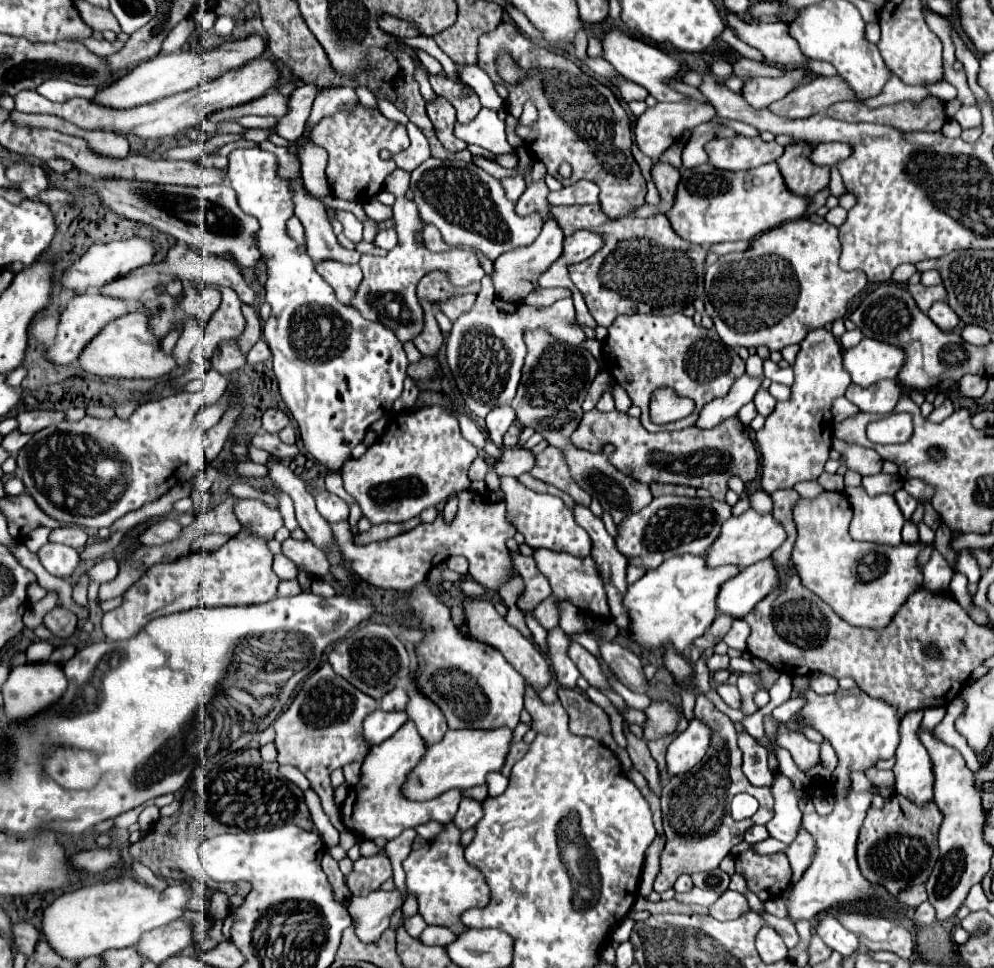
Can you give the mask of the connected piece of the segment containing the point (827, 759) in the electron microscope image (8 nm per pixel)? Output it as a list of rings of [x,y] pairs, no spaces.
[[[827,741],[821,745],[821,763],[823,763],[823,767],[829,769],[831,773],[833,773],[835,767],[837,767],[837,755],[835,755],[833,747],[831,747]]]

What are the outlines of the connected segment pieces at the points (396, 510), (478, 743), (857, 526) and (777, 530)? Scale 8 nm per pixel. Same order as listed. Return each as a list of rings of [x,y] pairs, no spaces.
[[[441,405],[421,407],[421,409],[407,409],[391,417],[385,431],[379,439],[361,455],[359,459],[349,459],[343,467],[343,483],[345,489],[357,499],[363,515],[373,523],[401,523],[417,517],[427,507],[437,507],[445,503],[449,497],[467,491],[471,481],[467,477],[469,465],[477,457],[477,447],[473,447],[467,439],[463,439],[459,431],[459,421]]]
[[[507,727],[491,729],[491,731],[479,731],[479,729],[451,731],[449,729],[439,743],[427,749],[419,765],[409,771],[407,781],[401,787],[403,795],[413,801],[425,801],[425,799],[435,799],[437,795],[449,789],[465,791],[469,787],[483,785],[489,771],[501,771],[511,747],[511,735],[513,731]]]
[[[849,487],[845,493],[855,511],[849,529],[853,539],[887,545],[901,543],[901,529],[905,519],[893,495],[883,493],[869,497],[863,487]]]
[[[747,509],[743,515],[731,515],[723,527],[719,537],[713,541],[713,545],[707,549],[705,559],[707,559],[707,567],[717,567],[717,565],[737,565],[739,569],[749,567],[757,561],[763,561],[767,557],[771,557],[771,553],[781,547],[781,543],[785,541],[785,531],[779,523],[775,523],[773,515],[759,515],[753,509]]]

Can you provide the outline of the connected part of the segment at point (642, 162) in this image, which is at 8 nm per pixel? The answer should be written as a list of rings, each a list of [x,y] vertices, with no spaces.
[[[633,143],[633,147],[631,147],[631,151],[633,151],[633,157],[635,157],[637,165],[641,167],[641,173],[643,173],[643,177],[645,177],[645,181],[651,181],[649,171],[651,171],[651,163],[653,163],[653,159],[647,157],[647,155],[643,155],[643,153],[639,151],[639,147],[635,147],[635,143]]]

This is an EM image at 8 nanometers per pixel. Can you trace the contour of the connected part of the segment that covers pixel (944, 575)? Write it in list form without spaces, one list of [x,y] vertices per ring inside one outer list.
[[[934,550],[930,560],[923,567],[923,585],[927,589],[947,589],[953,577],[953,569],[944,557]]]

